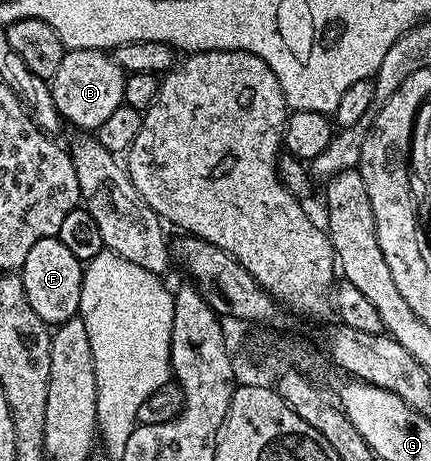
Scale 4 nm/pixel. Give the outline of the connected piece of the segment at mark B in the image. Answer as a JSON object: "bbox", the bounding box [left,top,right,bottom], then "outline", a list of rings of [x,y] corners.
{"bbox":[50,48,126,130],"outline":[[[73,48],[65,51],[62,63],[52,75],[50,85],[54,98],[54,106],[65,121],[74,124],[80,130],[94,130],[118,110],[118,106],[124,103],[124,78],[126,73],[118,66],[118,62],[103,48]]]}

